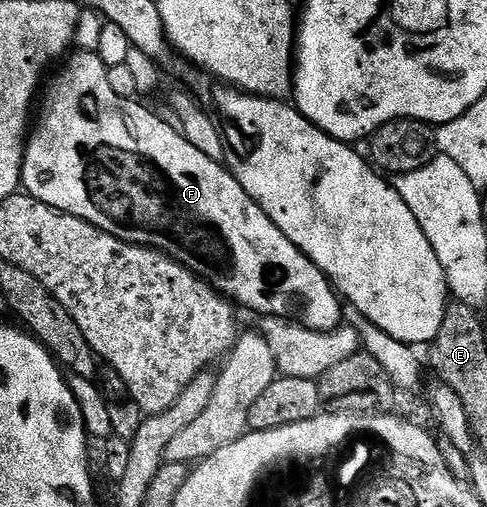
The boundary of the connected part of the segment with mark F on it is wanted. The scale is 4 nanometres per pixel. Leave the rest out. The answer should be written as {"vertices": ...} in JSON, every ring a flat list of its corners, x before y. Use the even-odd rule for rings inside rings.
{"vertices":[[79,50,68,55,62,67,50,77,50,80,52,79,51,89,48,90,47,97,45,97,46,92,42,97,42,100,44,99,43,113,40,116,38,113,37,123,30,133,27,148,23,152,21,184,26,195,45,202,51,208,56,208,58,212,73,214,77,218,105,230,105,234,113,234,117,239,124,240,127,244,139,244,143,248,156,248,158,252,164,252,169,259,176,260,181,266,185,266,194,276,210,284,224,300,234,302,240,309,243,307,248,308,251,312,260,312,263,318,282,318,294,321,314,332,333,332,340,327,342,320,339,319,343,316,344,305,335,289,332,288,327,275,308,256,304,256,297,245,289,242,289,238,285,238,283,231,267,217,265,210,261,210,259,203,244,190,241,182,237,182,235,175,227,171,220,161,205,158,205,154,201,154,201,150,197,150,197,146,188,142,174,123,166,124,161,117,154,116,145,105,139,104,138,99,126,100,113,94,113,89,109,87,107,70,108,68,101,62,98,51]]}

